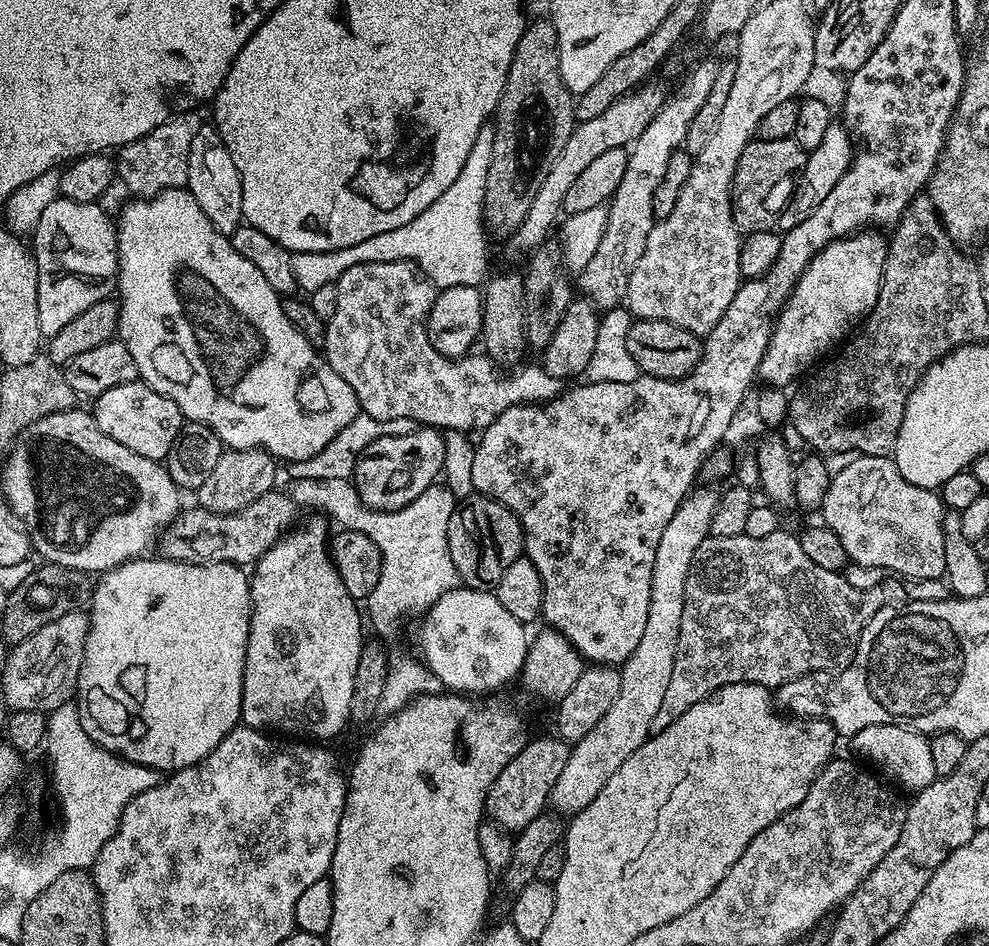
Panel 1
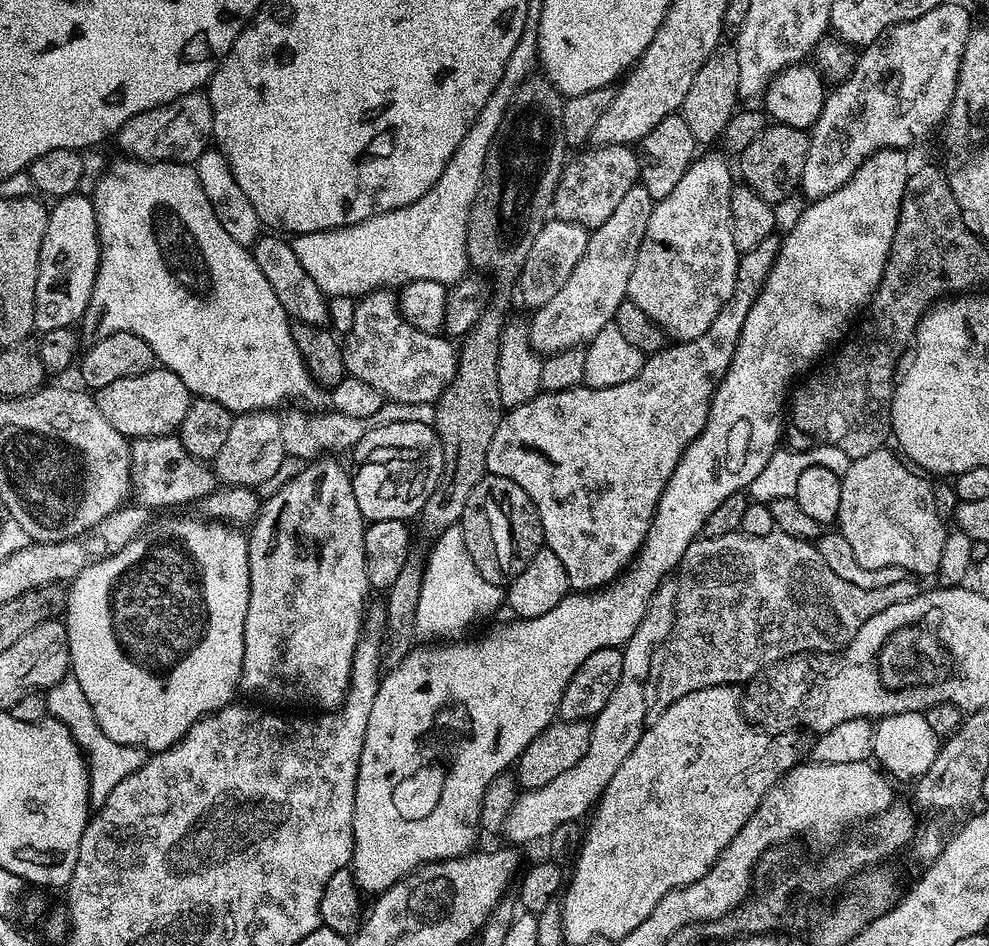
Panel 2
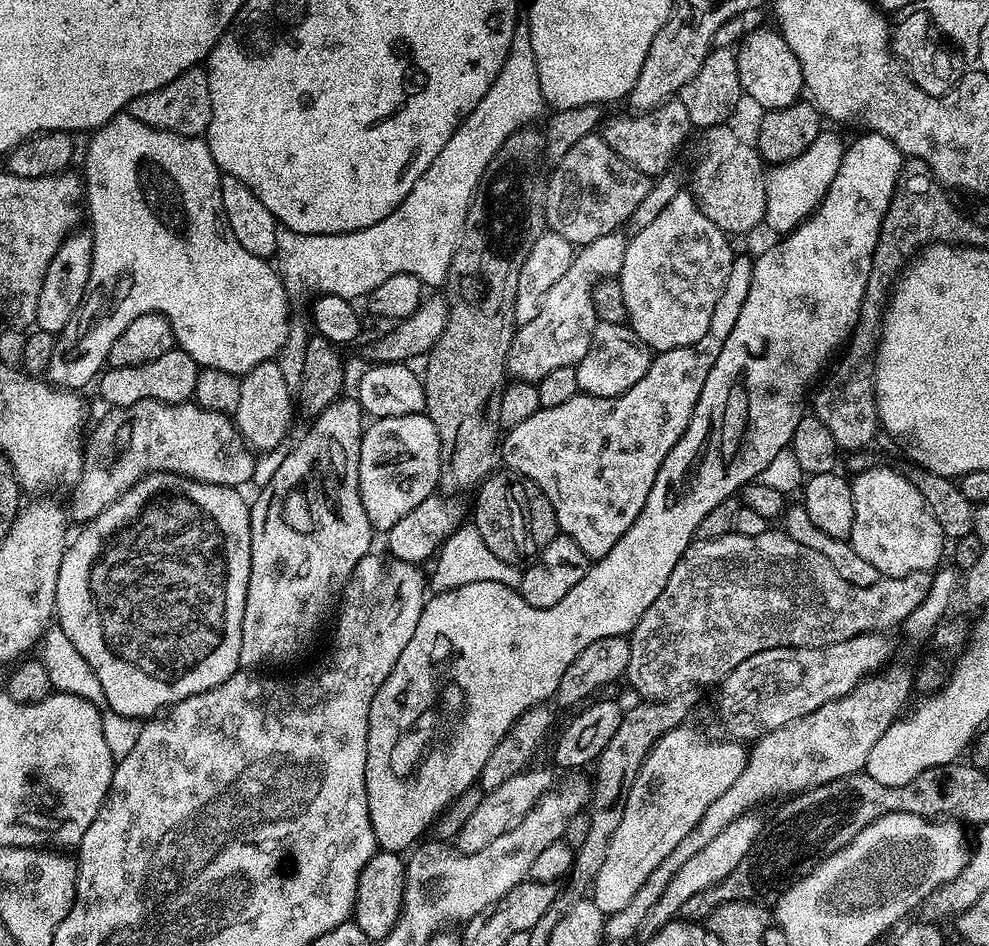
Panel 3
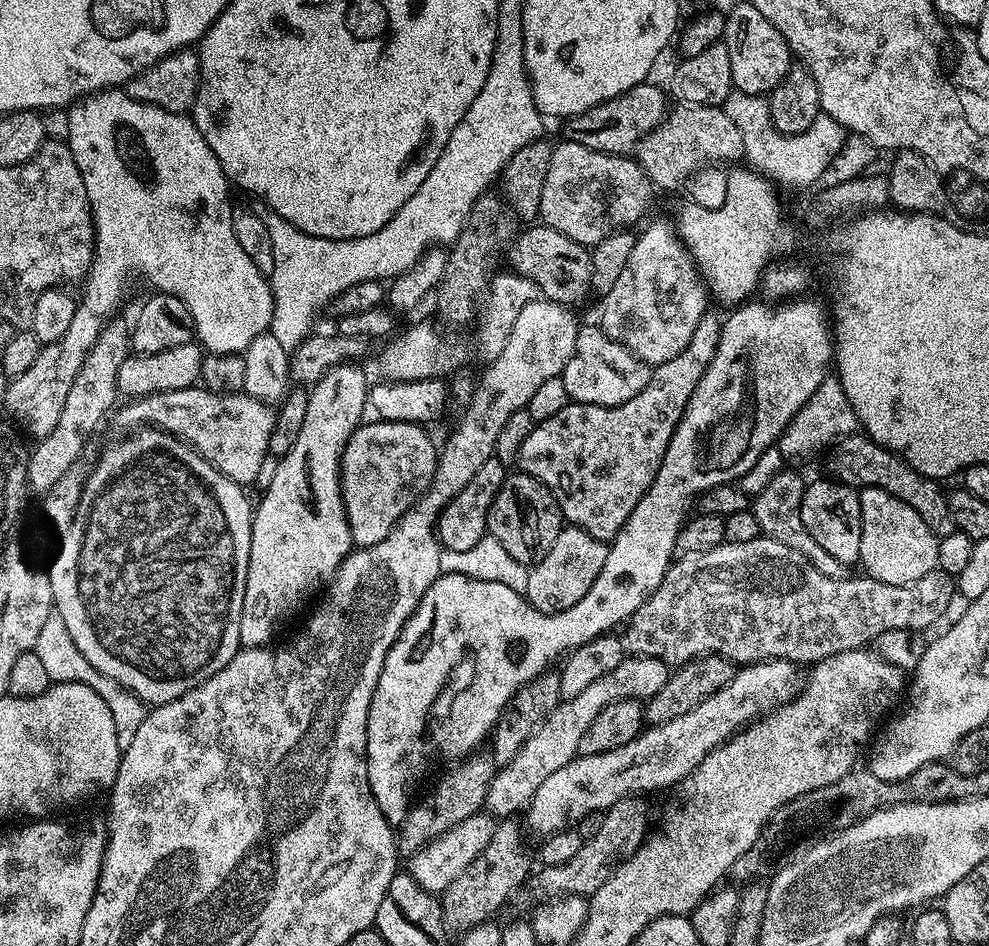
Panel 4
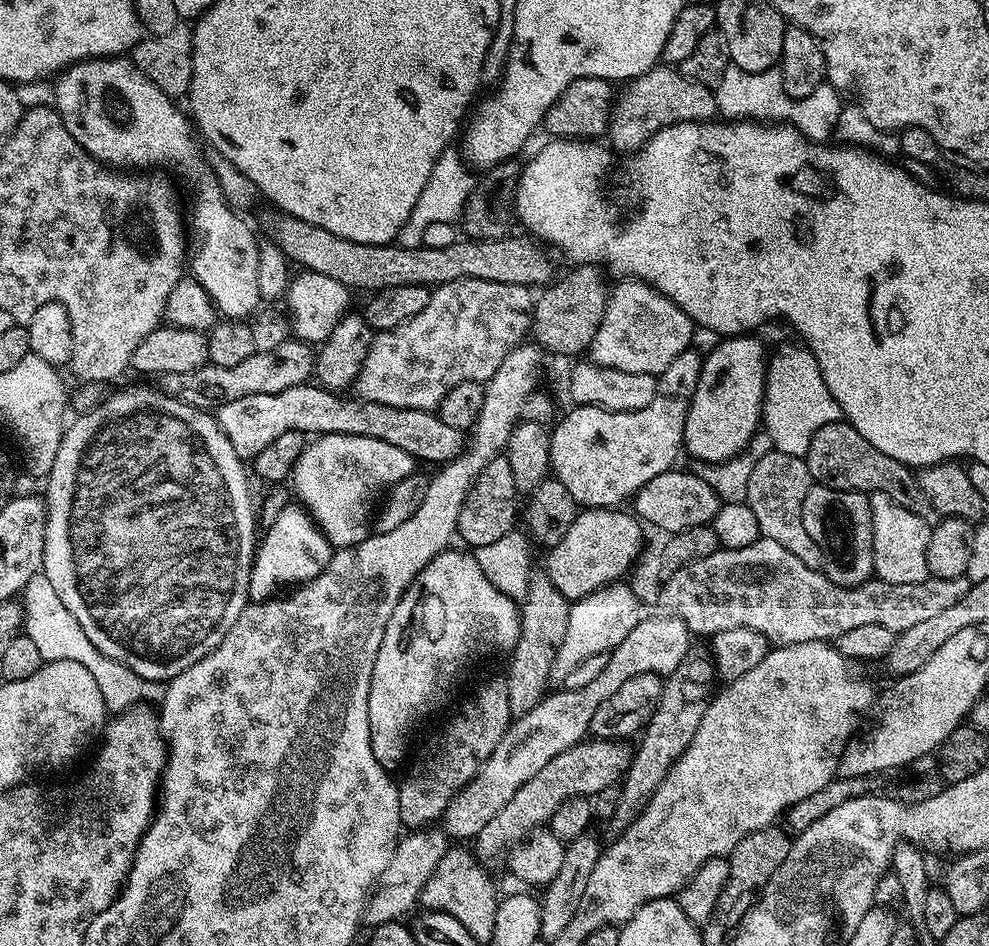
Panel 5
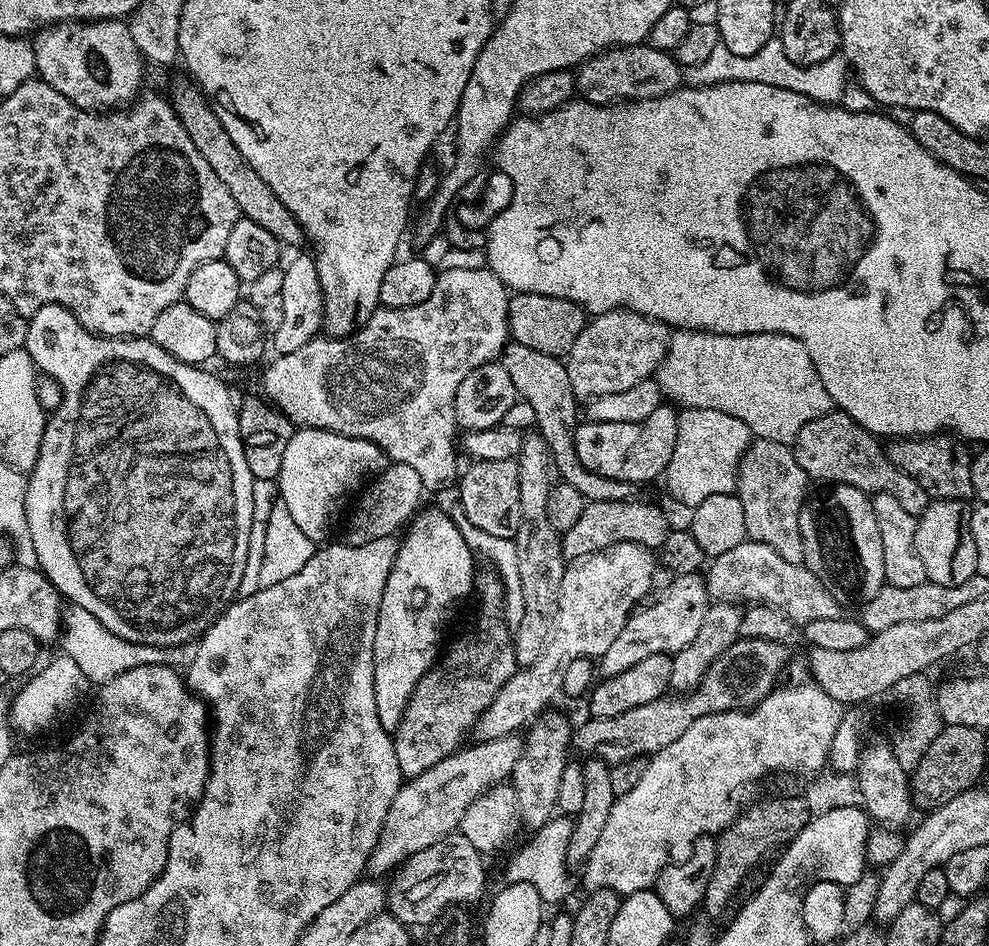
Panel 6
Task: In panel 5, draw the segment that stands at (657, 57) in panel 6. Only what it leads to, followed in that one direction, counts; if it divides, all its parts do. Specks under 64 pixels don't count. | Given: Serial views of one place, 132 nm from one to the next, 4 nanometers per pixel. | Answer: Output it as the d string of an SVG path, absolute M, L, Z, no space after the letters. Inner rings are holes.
M657 66L646 74L627 81L619 89L612 105L612 117L608 119L606 140L617 153L631 154L639 150L658 130L662 130L671 124L681 124L691 120L710 120L717 115L716 93L707 84L699 84L690 78L683 76L675 67Z

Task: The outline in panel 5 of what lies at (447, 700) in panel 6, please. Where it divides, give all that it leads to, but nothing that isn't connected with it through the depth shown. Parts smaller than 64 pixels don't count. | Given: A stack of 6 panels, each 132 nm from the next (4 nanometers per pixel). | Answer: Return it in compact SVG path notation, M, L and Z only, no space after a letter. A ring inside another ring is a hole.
M507 679L488 680L476 692L473 700L468 700L460 708L460 713L449 722L440 736L440 741L432 748L429 756L424 756L412 768L412 773L398 787L398 814L405 829L420 830L443 817L446 806L478 774L490 754L502 742L508 725L514 717L510 711Z

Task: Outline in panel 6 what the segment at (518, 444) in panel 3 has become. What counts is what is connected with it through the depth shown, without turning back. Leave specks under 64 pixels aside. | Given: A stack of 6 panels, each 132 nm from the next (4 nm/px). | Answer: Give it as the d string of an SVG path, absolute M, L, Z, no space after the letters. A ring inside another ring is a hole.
M662 406L650 414L650 418L642 418L642 422L594 422L588 420L581 423L576 430L576 449L578 462L586 466L586 470L594 470L594 474L602 474L611 480L630 482L643 486L647 480L663 477L666 466L670 462L670 454L674 454L674 442L678 442L677 409Z

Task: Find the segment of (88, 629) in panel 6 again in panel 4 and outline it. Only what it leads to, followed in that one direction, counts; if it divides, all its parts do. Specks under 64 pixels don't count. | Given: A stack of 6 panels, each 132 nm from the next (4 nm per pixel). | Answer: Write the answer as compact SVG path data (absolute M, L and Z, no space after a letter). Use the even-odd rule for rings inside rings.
M59 614L48 616L38 633L38 642L34 650L38 654L38 659L42 661L42 667L45 668L49 681L57 684L78 682L90 686L90 690L97 692L102 702L110 706L110 714L114 718L114 726L121 745L128 744L130 738L134 738L134 730L142 726L146 715L145 701L141 700L137 693L125 690L113 677L102 674L99 668L94 667L92 661L86 659L84 653L78 650L75 636L71 636L68 632L68 621L62 619Z

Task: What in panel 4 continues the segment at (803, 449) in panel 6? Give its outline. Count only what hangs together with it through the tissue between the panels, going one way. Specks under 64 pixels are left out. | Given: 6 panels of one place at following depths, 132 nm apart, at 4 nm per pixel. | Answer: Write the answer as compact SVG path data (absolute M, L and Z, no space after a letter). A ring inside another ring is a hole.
M857 434L854 436L847 436L833 444L828 456L828 468L831 479L838 480L842 484L848 484L851 488L857 490L861 488L881 488L886 490L894 498L898 498L902 502L906 502L906 506L910 506L910 510L914 510L918 514L918 518L922 518L922 522L926 522L926 526L930 526L930 530L935 536L949 536L950 533L957 531L954 518L950 514L950 506L948 505L948 498L943 488L937 481L932 480L928 476L923 476L921 472L915 472L902 456L884 448L881 444L876 444L868 435Z

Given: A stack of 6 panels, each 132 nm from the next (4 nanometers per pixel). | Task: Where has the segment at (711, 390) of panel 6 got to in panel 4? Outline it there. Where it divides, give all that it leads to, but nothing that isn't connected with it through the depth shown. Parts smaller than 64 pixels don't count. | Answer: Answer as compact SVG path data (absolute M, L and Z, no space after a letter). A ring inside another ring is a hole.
M829 378L810 394L806 406L794 414L794 418L786 426L786 430L780 435L778 447L780 457L785 465L800 466L807 460L812 460L820 451L831 449L842 438L857 435L860 428L860 419L856 417L854 406L850 406L850 398L846 398L846 390L842 390L839 379Z

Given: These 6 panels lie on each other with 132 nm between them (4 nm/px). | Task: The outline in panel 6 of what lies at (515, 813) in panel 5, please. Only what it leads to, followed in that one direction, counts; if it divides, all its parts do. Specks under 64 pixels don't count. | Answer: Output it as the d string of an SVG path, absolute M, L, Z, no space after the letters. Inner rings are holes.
M741 638L735 640L731 646L718 656L710 666L710 670L706 670L706 674L702 678L702 682L697 688L693 688L691 692L683 694L665 694L658 697L654 702L646 702L646 706L638 706L634 710L626 710L626 714L618 714L614 718L595 718L585 719L585 724L581 728L577 727L574 732L574 748L586 755L596 755L603 763L613 766L620 763L626 763L628 760L639 760L641 758L651 758L658 750L662 750L666 746L670 746L670 742L674 742L674 738L678 738L681 734L686 734L686 730L690 726L694 726L694 722L698 722L698 718L706 718L715 712L743 712L754 707L758 702L762 702L762 698L766 698L781 683L782 673L785 671L786 665L789 663L788 652L784 649L785 645L779 640L763 640L762 638Z

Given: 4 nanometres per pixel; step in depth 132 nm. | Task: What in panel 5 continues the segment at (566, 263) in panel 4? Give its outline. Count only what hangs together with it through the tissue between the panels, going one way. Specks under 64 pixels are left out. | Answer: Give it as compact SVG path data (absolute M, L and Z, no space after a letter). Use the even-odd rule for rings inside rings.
M268 210L264 216L264 232L269 236L271 243L293 264L301 269L326 274L326 278L335 278L342 282L349 290L365 288L365 293L380 292L390 286L410 286L411 284L422 284L435 286L465 280L466 278L478 278L486 282L506 282L507 284L523 284L533 286L547 286L552 283L552 260L549 249L541 241L528 234L509 234L500 240L470 240L459 238L453 244L444 244L441 248L406 248L399 243L390 244L363 244L362 242L350 242L348 238L338 238L338 234L330 234L330 230L322 230L322 226L314 226L310 222L302 222L302 218L294 218L288 212L279 210Z

